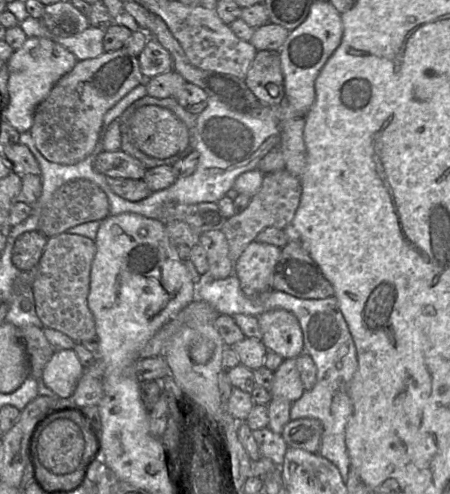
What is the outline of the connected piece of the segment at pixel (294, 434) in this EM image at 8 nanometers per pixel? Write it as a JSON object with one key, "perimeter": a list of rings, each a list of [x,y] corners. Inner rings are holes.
{"perimeter":[[[314,418],[290,420],[283,428],[282,438],[288,447],[300,448],[317,453],[320,445],[323,427]]]}

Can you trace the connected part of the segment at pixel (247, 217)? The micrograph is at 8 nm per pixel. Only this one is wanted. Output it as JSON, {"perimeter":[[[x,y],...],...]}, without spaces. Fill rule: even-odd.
{"perimeter":[[[285,168],[264,174],[261,187],[259,191],[251,197],[247,208],[243,212],[234,214],[231,218],[228,218],[221,228],[221,231],[223,232],[228,243],[229,257],[233,265],[233,272],[235,263],[245,248],[255,240],[258,233],[268,227],[274,227],[283,230],[287,225],[291,224],[298,208],[301,194],[302,187],[300,183],[300,177],[293,176]]]}

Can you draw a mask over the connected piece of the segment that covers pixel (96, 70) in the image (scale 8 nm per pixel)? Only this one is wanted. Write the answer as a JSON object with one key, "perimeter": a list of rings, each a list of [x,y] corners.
{"perimeter":[[[125,47],[78,61],[36,107],[29,132],[37,149],[53,163],[73,165],[82,161],[97,143],[105,113],[145,80],[138,57],[129,54]]]}

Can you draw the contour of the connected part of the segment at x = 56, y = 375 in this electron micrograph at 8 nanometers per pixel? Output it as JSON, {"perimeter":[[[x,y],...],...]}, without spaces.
{"perimeter":[[[73,349],[55,351],[44,367],[42,380],[56,396],[68,399],[83,372],[84,368]]]}

